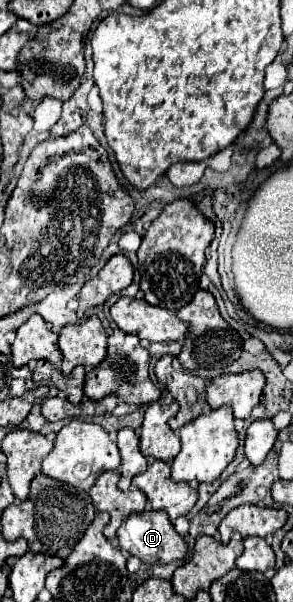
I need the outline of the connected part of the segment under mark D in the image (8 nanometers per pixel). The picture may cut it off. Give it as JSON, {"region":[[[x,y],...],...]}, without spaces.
{"region":[[[141,511],[129,515],[121,527],[117,529],[117,539],[119,539],[119,549],[127,555],[139,557],[143,563],[171,563],[171,561],[181,561],[187,555],[187,543],[185,539],[173,529],[169,517],[165,511]]]}

